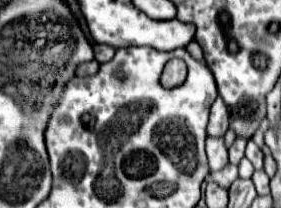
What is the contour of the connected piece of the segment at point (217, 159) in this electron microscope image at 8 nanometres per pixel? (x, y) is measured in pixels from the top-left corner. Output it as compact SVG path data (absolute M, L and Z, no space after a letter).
M207 137L207 157L211 171L227 165L227 145L223 137Z

